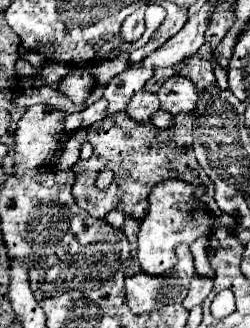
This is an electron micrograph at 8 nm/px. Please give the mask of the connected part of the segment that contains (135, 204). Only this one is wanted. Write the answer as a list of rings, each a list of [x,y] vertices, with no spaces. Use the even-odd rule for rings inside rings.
[[[114,113],[108,115],[102,125],[94,125],[88,129],[88,141],[94,147],[94,153],[86,161],[78,161],[74,165],[76,181],[74,181],[74,197],[82,209],[86,209],[92,217],[94,215],[106,215],[116,207],[122,207],[126,215],[132,215],[136,219],[142,219],[142,215],[148,213],[148,193],[150,189],[172,177],[186,177],[188,183],[196,185],[196,195],[206,197],[214,195],[214,183],[204,175],[202,167],[196,161],[196,155],[192,151],[192,127],[194,127],[196,115],[184,113],[184,115],[174,115],[174,125],[172,125],[172,143],[160,143],[156,139],[156,129],[148,127],[144,123],[136,123],[128,119],[126,113]],[[100,169],[112,169],[116,175],[116,185],[118,189],[96,189],[90,185],[96,185],[96,177]]]

